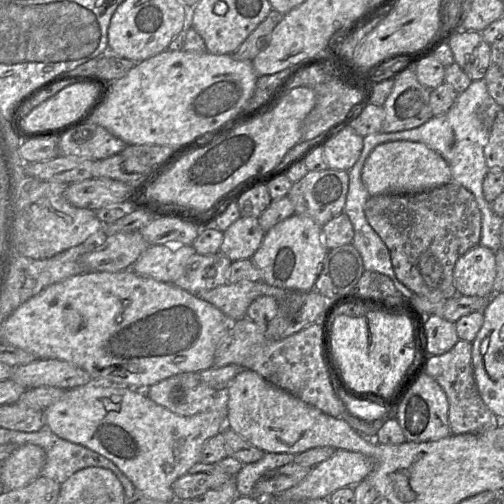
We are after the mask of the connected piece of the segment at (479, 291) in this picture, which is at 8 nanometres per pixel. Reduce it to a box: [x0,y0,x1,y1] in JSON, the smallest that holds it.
[454,245,495,297]

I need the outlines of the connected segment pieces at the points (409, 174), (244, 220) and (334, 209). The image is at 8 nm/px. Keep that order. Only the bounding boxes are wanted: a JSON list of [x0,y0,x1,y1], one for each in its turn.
[[362,140,452,196],[220,217,264,262],[288,170,349,226]]

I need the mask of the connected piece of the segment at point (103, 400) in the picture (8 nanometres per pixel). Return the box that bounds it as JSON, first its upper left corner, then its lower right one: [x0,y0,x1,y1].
[44,383,227,502]

